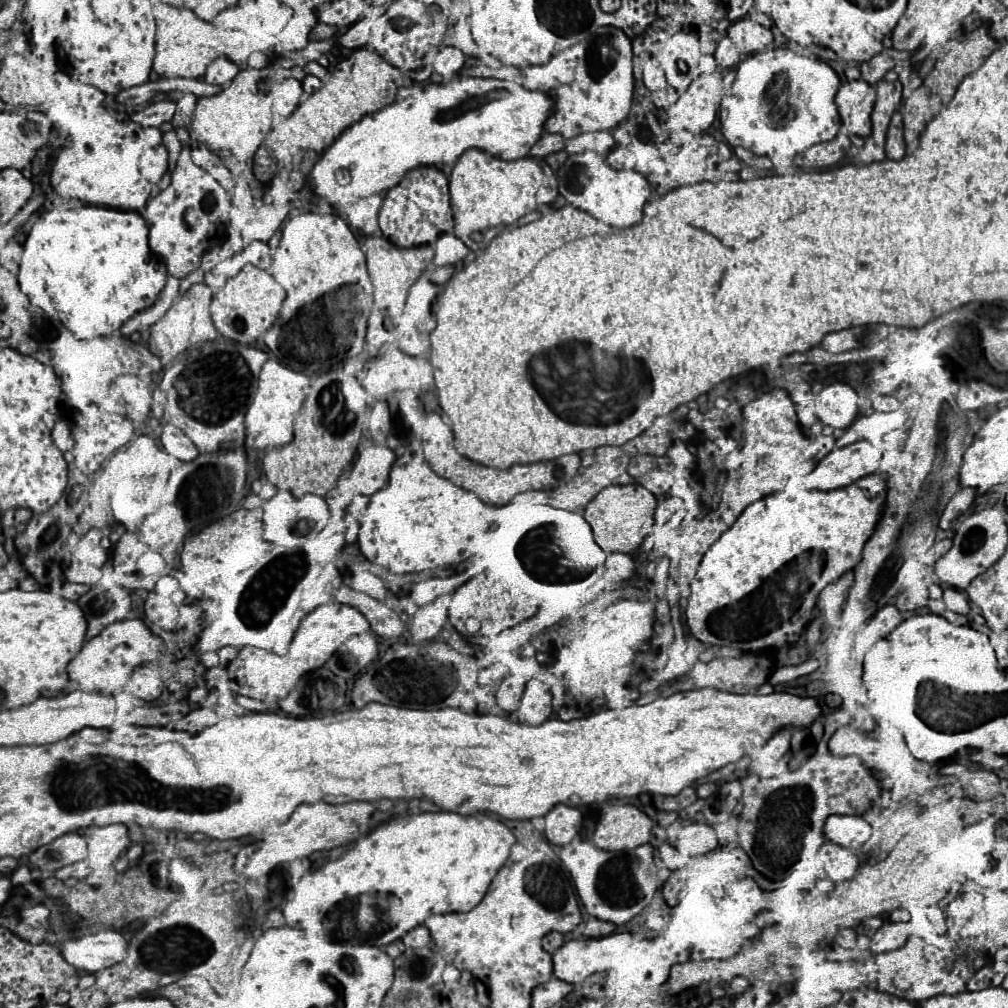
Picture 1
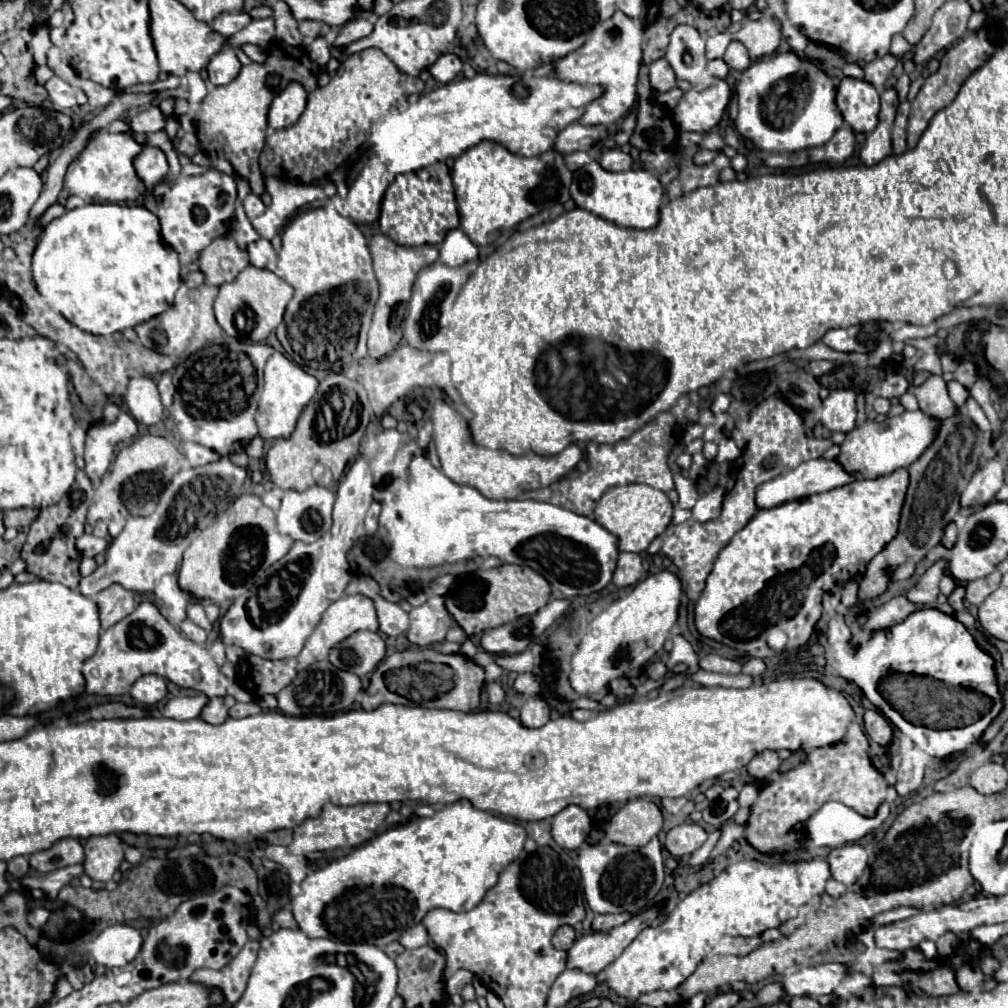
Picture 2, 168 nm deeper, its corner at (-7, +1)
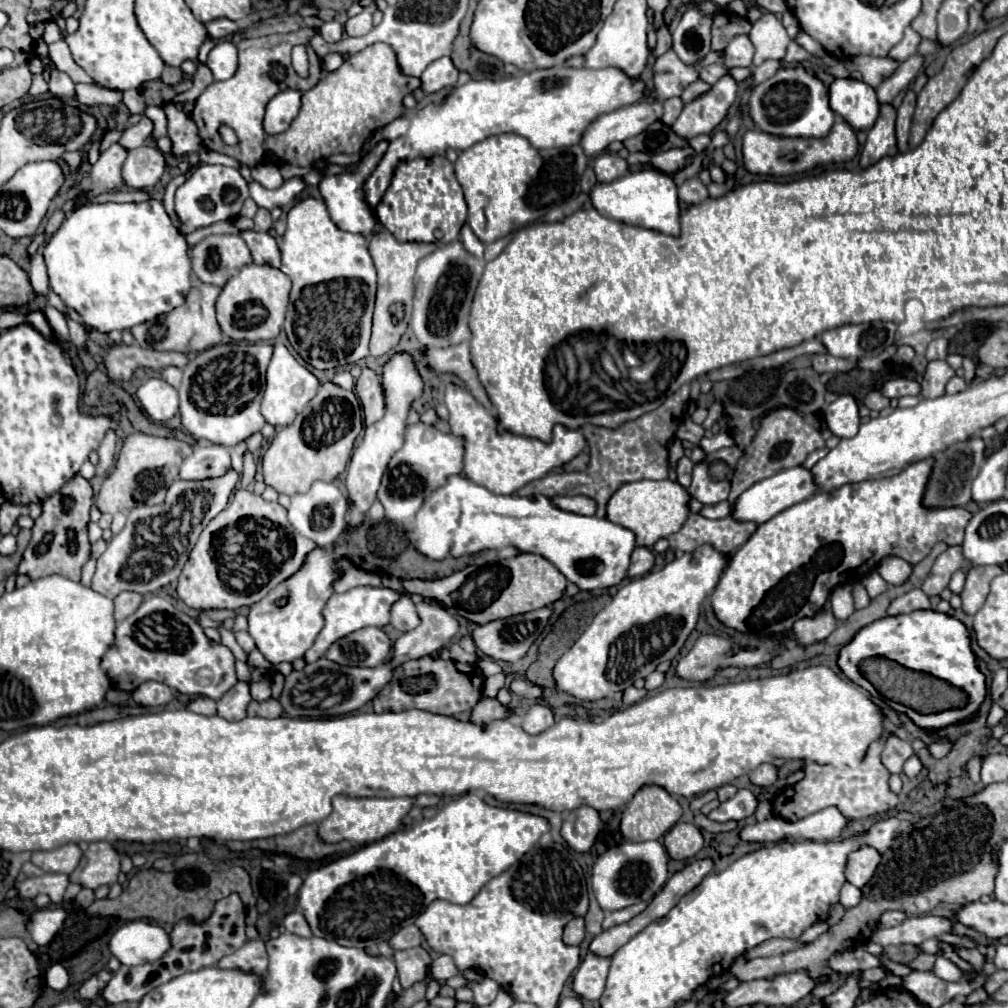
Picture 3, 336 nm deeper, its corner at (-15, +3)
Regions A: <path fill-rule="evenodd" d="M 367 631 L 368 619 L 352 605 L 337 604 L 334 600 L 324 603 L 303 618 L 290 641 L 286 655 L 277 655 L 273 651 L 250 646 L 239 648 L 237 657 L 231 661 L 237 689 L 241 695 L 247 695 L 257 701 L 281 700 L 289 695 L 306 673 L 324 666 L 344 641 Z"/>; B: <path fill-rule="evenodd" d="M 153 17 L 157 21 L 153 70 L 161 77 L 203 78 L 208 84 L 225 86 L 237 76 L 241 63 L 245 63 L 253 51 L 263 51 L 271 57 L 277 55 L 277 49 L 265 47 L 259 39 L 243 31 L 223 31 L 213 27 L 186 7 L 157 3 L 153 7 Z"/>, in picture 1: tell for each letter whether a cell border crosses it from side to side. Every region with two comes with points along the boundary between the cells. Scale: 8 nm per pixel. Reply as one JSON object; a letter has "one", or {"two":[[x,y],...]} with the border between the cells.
{"A":"one","B":{"two":[[240,66],[224,56],[218,56],[206,67],[202,75],[203,77]]}}

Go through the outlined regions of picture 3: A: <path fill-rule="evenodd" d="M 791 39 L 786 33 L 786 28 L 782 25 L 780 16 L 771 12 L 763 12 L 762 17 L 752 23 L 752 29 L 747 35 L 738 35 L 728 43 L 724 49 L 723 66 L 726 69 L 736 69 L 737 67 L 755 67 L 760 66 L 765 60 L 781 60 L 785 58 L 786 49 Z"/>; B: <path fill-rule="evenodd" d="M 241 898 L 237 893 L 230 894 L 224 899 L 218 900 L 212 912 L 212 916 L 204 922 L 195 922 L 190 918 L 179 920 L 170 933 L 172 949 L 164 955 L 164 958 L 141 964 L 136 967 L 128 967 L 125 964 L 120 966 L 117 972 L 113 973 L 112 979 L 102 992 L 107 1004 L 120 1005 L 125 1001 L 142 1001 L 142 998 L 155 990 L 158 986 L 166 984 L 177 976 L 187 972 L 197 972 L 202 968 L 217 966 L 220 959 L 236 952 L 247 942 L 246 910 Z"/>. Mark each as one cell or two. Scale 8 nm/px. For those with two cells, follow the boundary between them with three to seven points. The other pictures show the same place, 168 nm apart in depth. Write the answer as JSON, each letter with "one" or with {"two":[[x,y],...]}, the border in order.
{"A":{"two":[[747,35],[754,49],[751,60],[753,66]]},"B":"one"}

